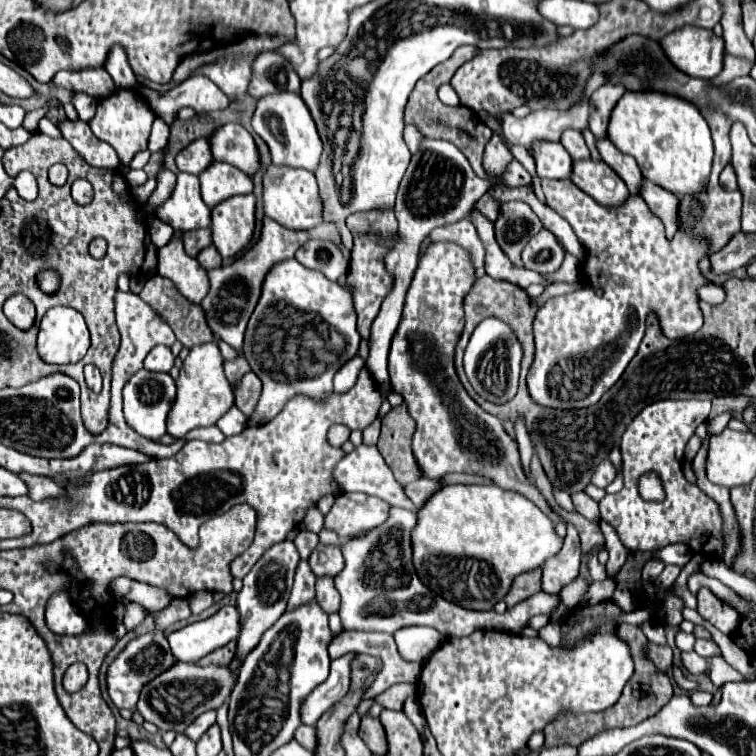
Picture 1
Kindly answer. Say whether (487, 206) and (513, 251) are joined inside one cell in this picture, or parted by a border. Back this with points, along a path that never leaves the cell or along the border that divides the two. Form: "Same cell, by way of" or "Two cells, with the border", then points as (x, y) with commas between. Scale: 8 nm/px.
Two cells, with the border (494, 223), (497, 221), (497, 218), (499, 217), (502, 203)

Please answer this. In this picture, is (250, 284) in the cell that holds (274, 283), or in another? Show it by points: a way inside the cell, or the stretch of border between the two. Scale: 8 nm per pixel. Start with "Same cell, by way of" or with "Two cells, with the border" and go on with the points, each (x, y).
Two cells, with the border (245, 334), (248, 321), (259, 301), (263, 280), (267, 272), (275, 264), (295, 257)

